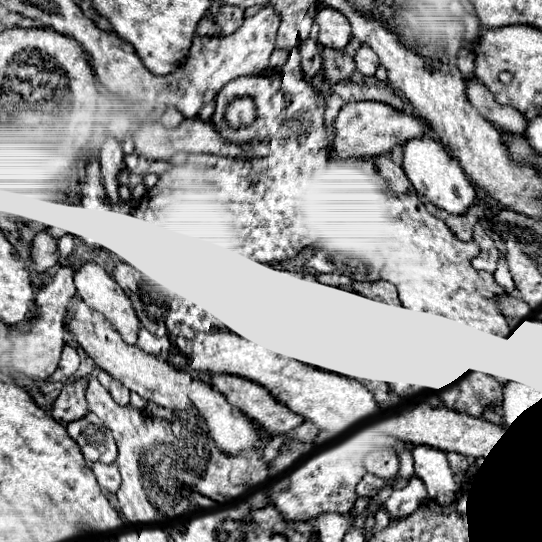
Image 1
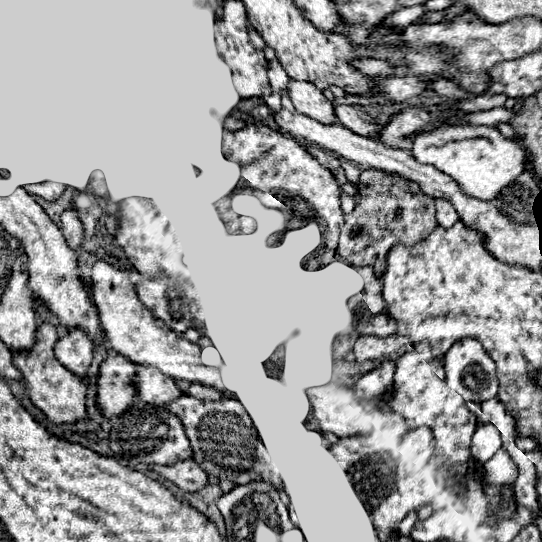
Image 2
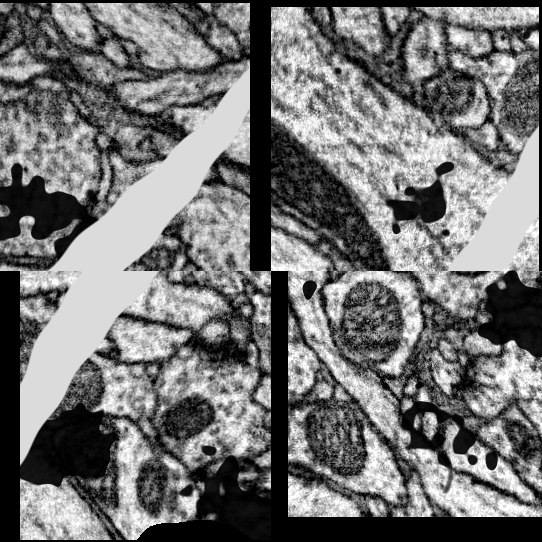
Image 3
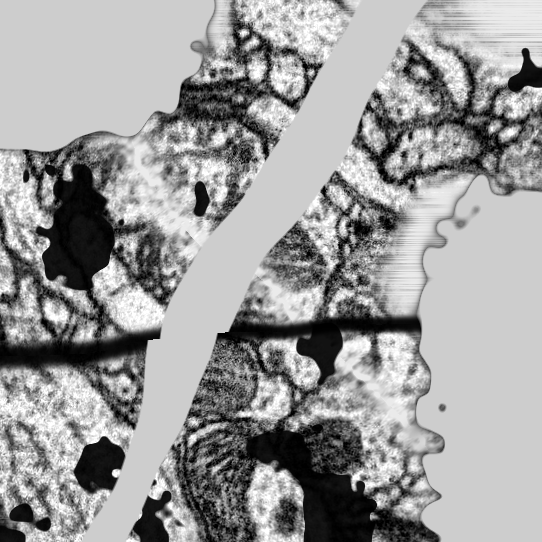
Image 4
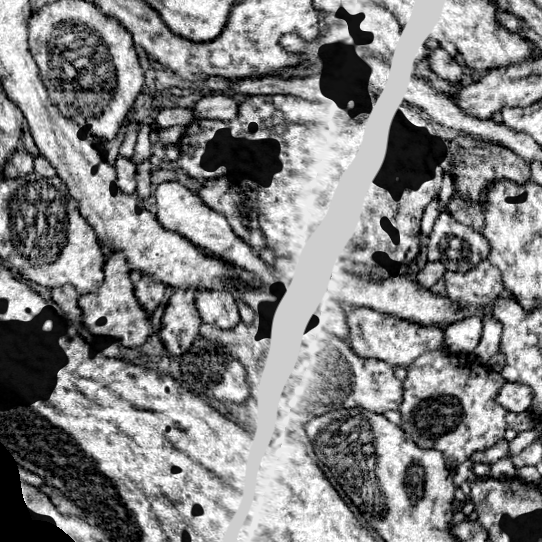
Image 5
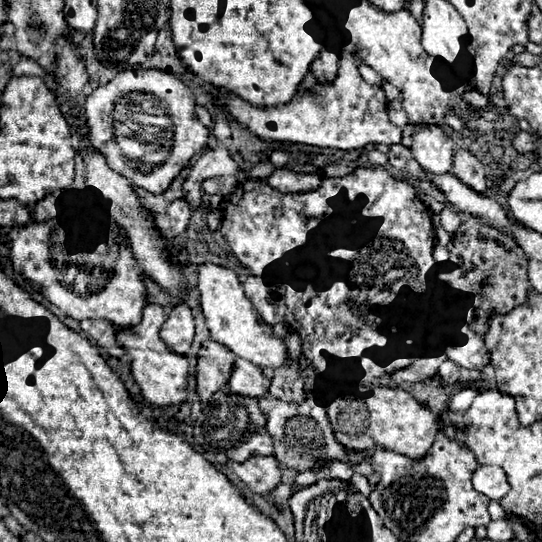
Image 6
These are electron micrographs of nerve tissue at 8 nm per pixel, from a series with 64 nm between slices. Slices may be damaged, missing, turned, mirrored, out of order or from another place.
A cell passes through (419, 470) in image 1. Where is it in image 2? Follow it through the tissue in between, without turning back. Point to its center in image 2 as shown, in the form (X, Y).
(486, 440)

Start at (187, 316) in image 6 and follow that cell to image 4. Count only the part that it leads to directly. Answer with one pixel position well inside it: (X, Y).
(56, 312)

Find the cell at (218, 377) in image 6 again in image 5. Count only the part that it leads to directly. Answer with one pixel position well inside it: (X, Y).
(181, 320)

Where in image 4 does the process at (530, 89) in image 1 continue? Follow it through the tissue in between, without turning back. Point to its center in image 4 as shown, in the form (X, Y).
(495, 66)

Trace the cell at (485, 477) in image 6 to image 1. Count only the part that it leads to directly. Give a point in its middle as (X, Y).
(383, 462)

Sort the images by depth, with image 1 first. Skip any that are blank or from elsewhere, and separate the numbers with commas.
1, 3, 5, 4, 2, 6

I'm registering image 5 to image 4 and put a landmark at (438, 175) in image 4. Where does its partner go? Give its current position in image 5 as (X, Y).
(531, 106)

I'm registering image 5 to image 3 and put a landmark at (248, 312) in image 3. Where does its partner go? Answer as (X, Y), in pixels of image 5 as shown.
(502, 320)

